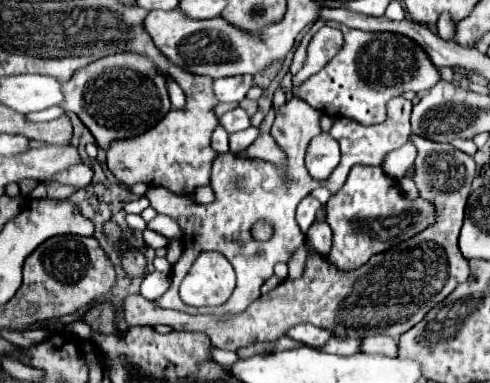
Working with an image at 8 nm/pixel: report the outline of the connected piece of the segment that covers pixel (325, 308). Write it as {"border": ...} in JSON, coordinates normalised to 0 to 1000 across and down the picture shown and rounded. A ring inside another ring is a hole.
{"border":[[[837,352],[837,368],[853,384],[845,420],[845,478],[865,520],[878,520],[894,540],[894,582],[853,608],[849,619],[763,666],[747,692],[714,708],[686,702],[669,671],[633,666],[620,687],[620,713],[608,728],[584,728],[563,755],[531,770],[498,817],[473,828],[433,822],[380,822],[371,812],[327,807],[290,770],[261,770],[249,791],[249,833],[261,854],[273,849],[343,849],[376,864],[416,864],[433,880],[445,911],[486,916],[514,896],[563,890],[596,859],[596,849],[637,843],[678,859],[698,875],[706,833],[698,828],[702,802],[718,802],[718,880],[743,880],[788,869],[816,880],[841,859],[865,822],[894,791],[902,791],[939,739],[959,728],[959,692],[935,650],[935,608],[943,593],[947,535],[959,509],[967,467],[967,415],[914,373],[886,373],[853,352]],[[457,833],[457,838],[453,838]]]}

